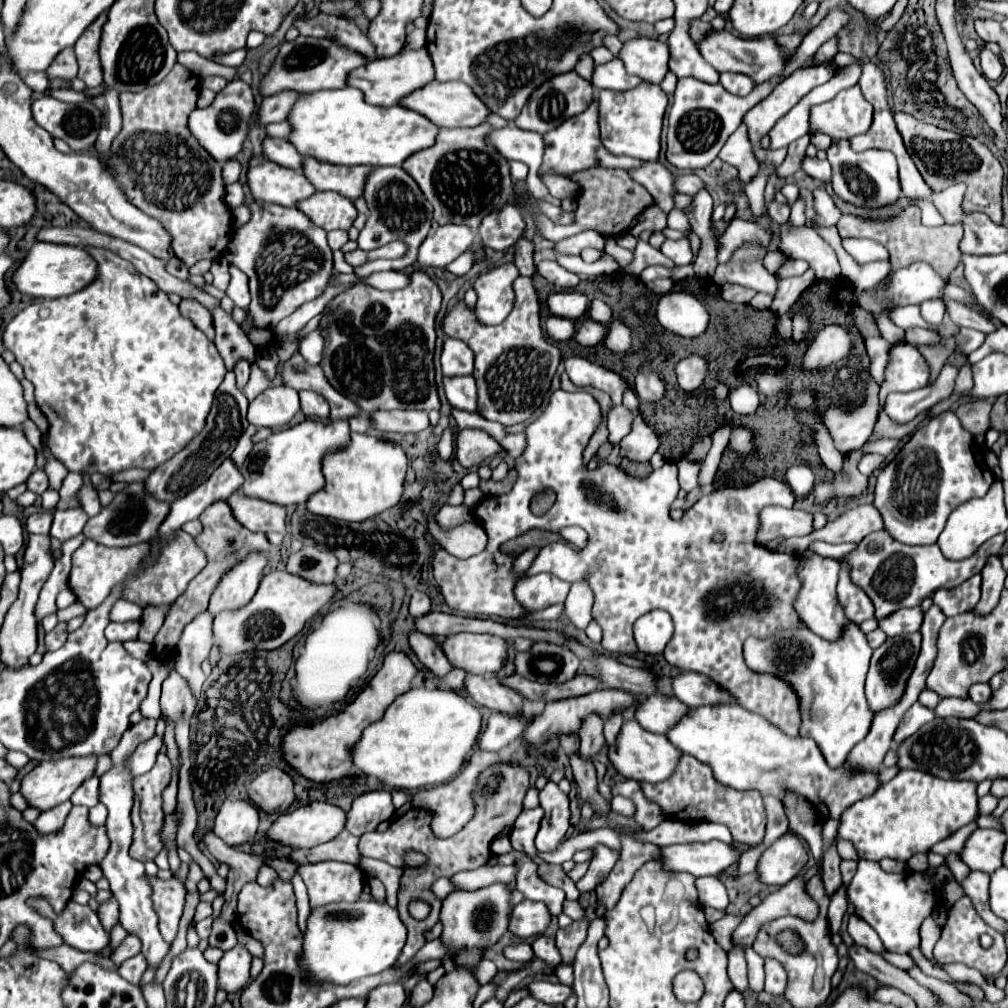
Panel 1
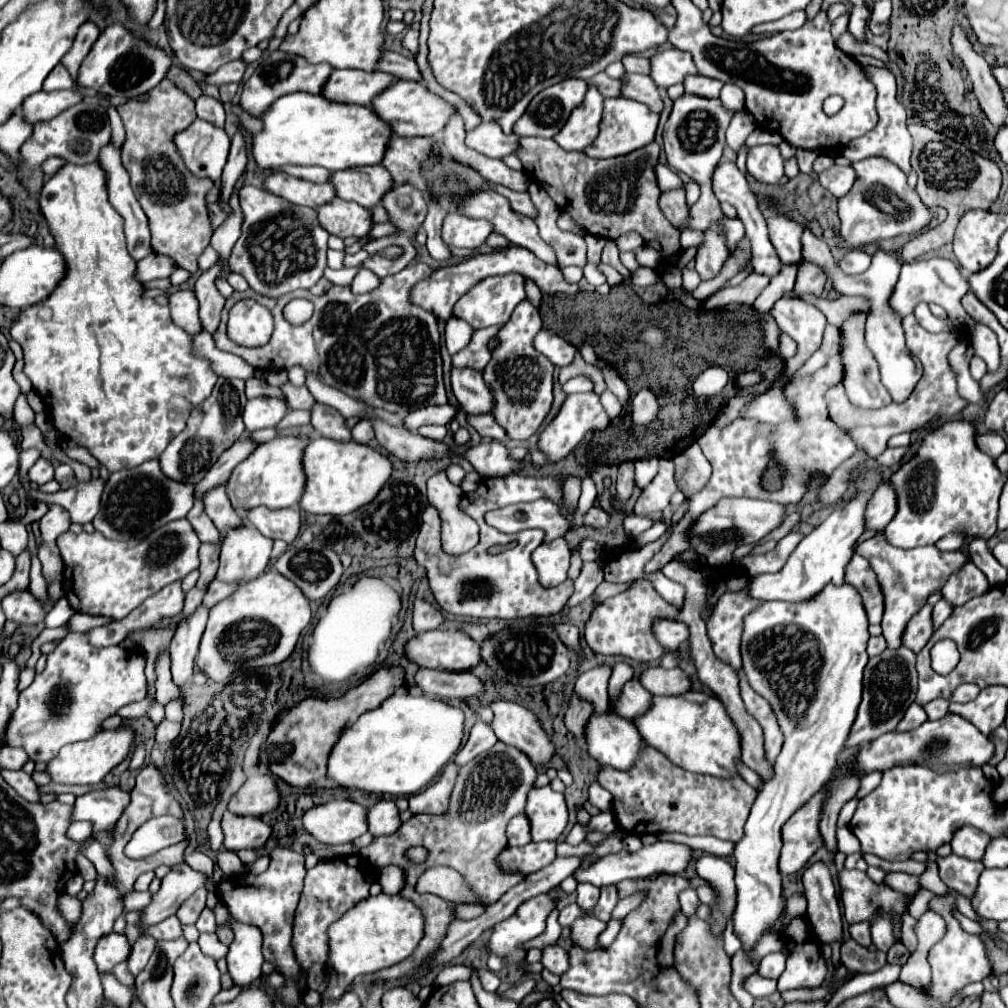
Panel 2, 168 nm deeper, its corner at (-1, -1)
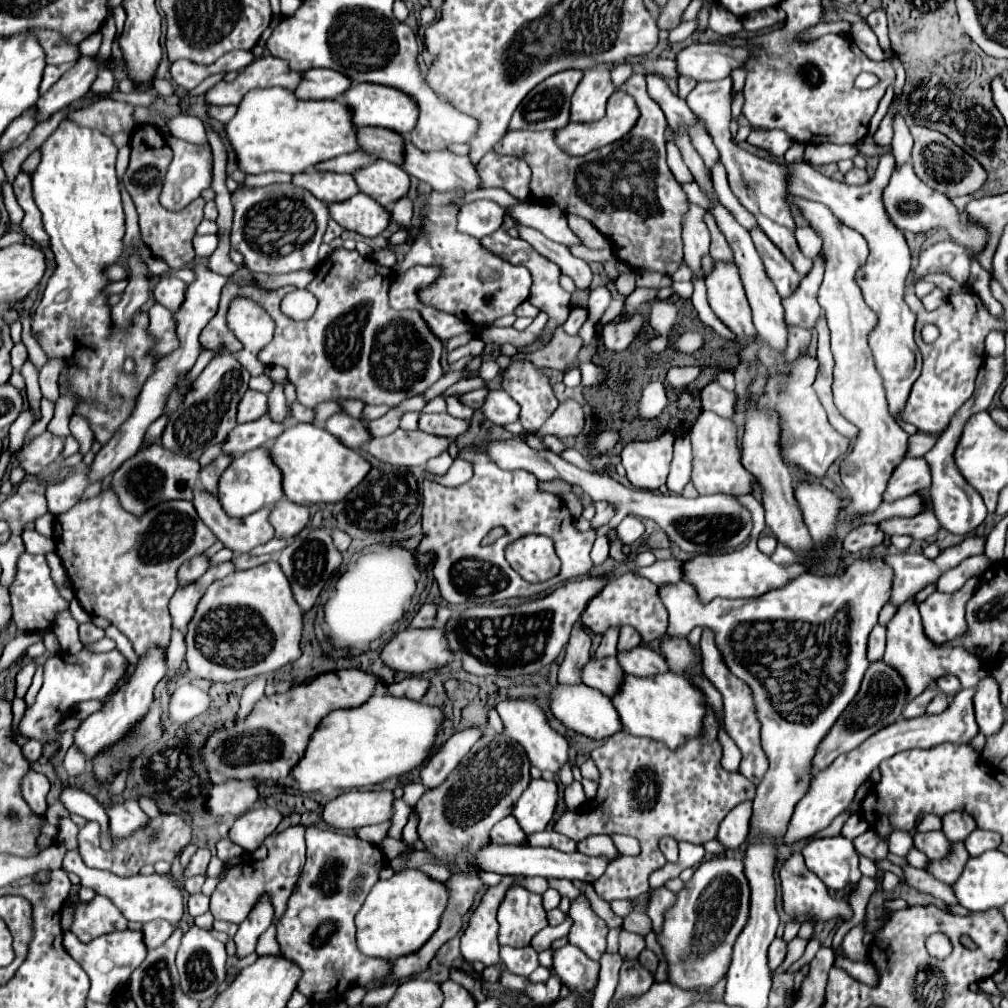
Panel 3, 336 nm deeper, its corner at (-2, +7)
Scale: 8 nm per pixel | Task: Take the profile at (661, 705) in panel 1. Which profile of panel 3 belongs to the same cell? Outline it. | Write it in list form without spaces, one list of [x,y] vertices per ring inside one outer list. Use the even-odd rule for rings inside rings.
[[[591,655],[591,659],[581,669],[581,681],[587,687],[599,689],[607,697],[615,693],[615,687],[619,685],[621,675],[623,675],[623,669],[619,667],[615,657],[597,659],[595,655]]]

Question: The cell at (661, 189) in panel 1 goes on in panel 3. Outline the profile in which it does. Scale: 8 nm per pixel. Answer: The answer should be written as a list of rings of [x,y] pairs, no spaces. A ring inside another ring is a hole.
[[[691,205],[687,219],[683,219],[683,243],[685,243],[685,263],[691,269],[693,277],[701,269],[701,259],[709,253],[709,235],[703,227],[705,211]]]

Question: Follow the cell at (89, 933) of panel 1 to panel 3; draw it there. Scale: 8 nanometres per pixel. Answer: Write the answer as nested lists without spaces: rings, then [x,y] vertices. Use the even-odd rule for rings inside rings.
[[[117,931],[117,933],[107,933],[91,943],[82,943],[73,933],[64,933],[63,947],[65,951],[85,969],[85,973],[91,977],[91,991],[89,991],[89,1001],[109,1005],[113,995],[121,989],[121,983],[129,981],[129,975],[145,961],[147,957],[147,947],[143,941],[141,931]]]

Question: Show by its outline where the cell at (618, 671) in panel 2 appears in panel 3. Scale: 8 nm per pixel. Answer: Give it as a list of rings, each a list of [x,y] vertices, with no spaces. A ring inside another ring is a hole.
[[[623,627],[621,635],[619,635],[619,645],[617,649],[629,649],[629,647],[637,647],[641,643],[641,635],[637,629],[633,627]]]

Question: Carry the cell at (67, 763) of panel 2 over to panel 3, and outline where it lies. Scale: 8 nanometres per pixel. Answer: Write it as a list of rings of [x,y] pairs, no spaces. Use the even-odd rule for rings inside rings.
[[[151,647],[147,651],[147,655],[139,657],[139,663],[135,665],[135,669],[131,673],[127,673],[125,683],[119,685],[109,699],[103,701],[101,711],[89,715],[79,729],[75,731],[75,743],[83,749],[85,757],[91,759],[97,751],[101,751],[107,743],[115,743],[121,739],[121,735],[127,735],[127,731],[131,731],[131,727],[135,727],[135,723],[139,723],[139,717],[143,717],[147,713],[147,707],[151,705],[153,693],[157,683],[165,677],[167,673],[167,665],[165,665],[165,649],[161,647]]]

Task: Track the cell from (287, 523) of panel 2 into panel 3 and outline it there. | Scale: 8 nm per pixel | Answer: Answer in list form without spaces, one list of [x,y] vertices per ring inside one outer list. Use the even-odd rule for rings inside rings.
[[[281,499],[273,505],[271,525],[275,527],[275,537],[291,539],[309,523],[309,509],[305,505],[295,505],[287,499]]]

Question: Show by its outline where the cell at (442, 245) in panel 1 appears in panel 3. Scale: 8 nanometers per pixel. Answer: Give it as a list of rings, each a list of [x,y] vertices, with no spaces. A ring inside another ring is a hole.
[[[491,199],[471,201],[461,207],[461,213],[457,217],[459,221],[457,229],[471,237],[483,239],[485,235],[491,235],[501,227],[503,215],[505,215],[505,209]]]

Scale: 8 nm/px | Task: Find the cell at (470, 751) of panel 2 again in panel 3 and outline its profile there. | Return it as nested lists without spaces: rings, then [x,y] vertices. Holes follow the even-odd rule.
[[[463,729],[453,733],[439,749],[431,753],[431,759],[427,759],[427,763],[421,767],[421,783],[427,789],[441,785],[447,779],[447,775],[459,765],[459,761],[467,755],[469,747],[473,747],[473,743],[481,739],[481,735],[483,733],[475,729]]]

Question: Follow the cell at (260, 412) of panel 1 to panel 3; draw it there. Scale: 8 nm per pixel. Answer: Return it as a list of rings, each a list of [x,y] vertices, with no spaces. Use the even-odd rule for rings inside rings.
[[[249,389],[237,405],[237,423],[249,423],[265,413],[267,413],[267,395]]]

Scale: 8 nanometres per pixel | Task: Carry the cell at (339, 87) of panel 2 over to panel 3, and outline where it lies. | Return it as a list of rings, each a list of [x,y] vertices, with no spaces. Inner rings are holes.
[[[311,69],[301,73],[301,83],[293,91],[297,99],[339,99],[343,91],[351,87],[349,79],[343,79],[337,71]]]

